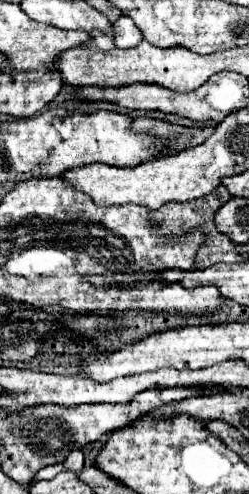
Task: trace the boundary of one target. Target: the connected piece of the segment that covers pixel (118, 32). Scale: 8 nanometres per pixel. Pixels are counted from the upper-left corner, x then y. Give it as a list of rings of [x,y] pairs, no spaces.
[[[121,16],[117,22],[113,22],[113,42],[115,42],[115,46],[133,48],[141,40],[143,40],[143,34],[129,16]]]

